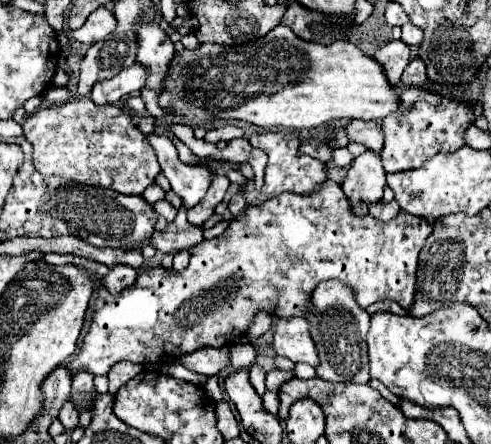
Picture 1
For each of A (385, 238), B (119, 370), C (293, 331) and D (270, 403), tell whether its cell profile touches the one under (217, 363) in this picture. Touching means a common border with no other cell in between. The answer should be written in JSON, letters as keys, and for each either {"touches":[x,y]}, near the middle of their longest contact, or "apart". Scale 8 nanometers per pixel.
{"A":{"touches":[201,348]},"B":"apart","C":"apart","D":"apart"}

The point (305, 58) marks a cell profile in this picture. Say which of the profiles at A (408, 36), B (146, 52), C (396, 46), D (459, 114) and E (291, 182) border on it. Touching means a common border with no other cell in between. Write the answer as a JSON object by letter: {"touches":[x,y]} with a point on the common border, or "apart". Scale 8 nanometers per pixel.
{"A":"apart","B":{"touches":[174,59]},"C":{"touches":[384,70]},"D":{"touches":[396,111]},"E":{"touches":[284,129]}}

